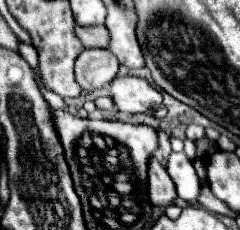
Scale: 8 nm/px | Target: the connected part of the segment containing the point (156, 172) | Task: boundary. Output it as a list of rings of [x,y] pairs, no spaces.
[[[153,158],[149,162],[149,198],[153,206],[171,206],[177,198],[175,182],[167,174],[167,170]]]

